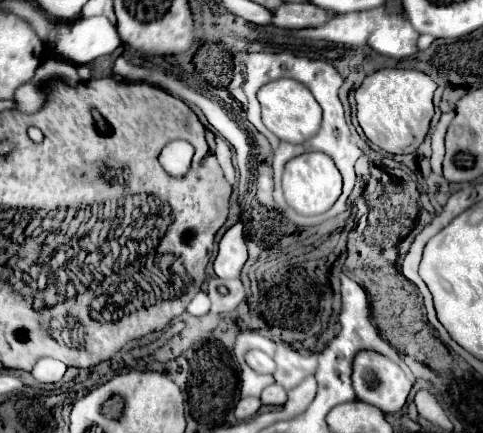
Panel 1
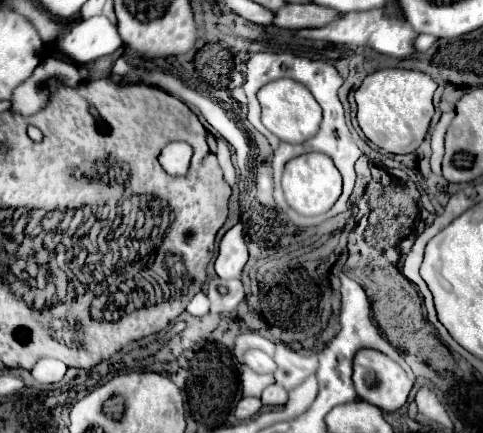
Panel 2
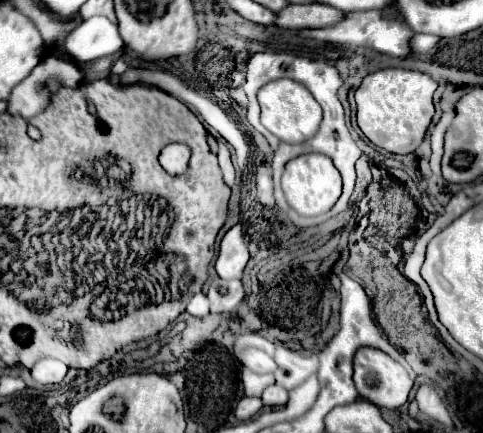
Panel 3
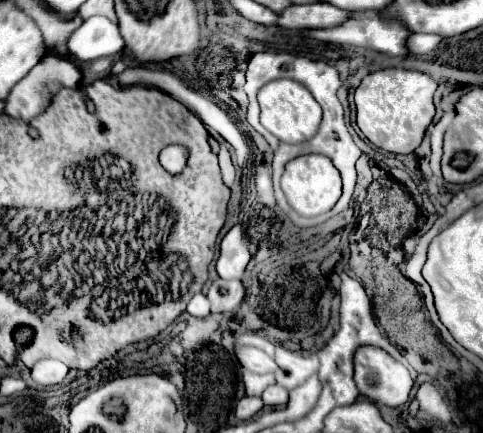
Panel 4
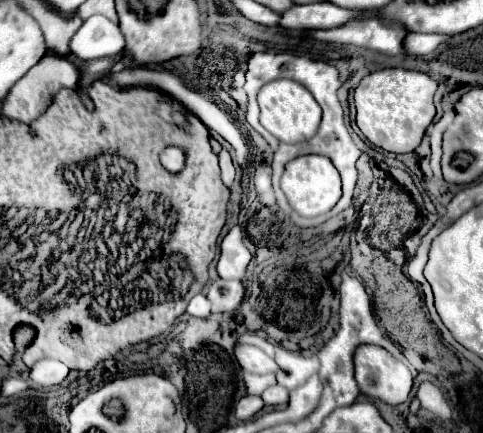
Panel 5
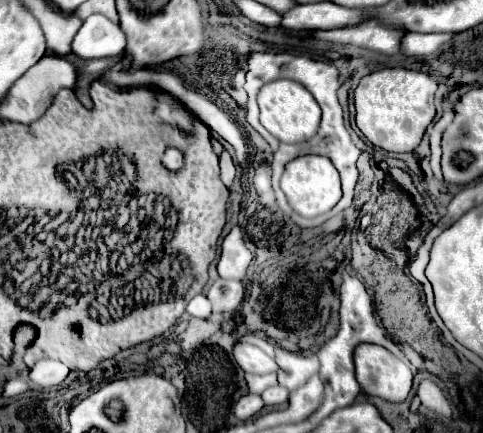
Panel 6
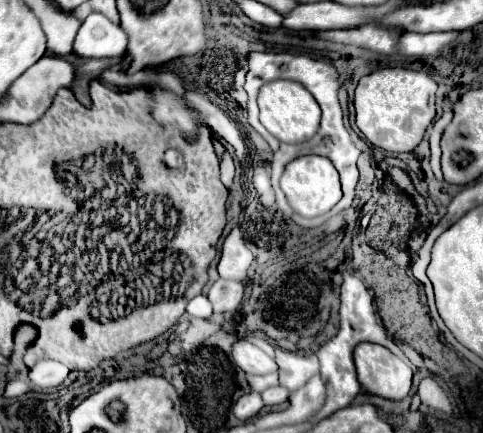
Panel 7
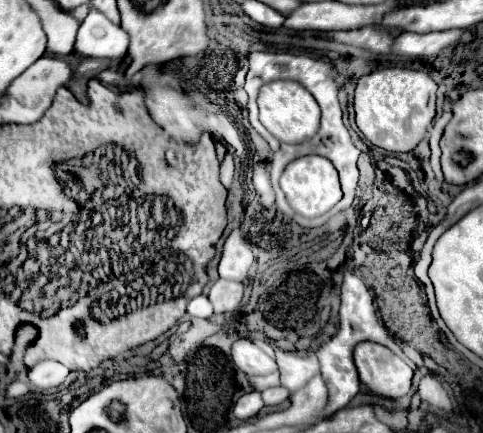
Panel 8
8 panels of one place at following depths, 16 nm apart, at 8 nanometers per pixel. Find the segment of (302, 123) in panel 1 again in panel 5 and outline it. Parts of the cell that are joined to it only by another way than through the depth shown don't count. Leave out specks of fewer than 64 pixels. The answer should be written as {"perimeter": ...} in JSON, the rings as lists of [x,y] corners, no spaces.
{"perimeter":[[[286,78],[276,80],[276,82],[268,82],[266,86],[262,86],[258,92],[258,104],[260,104],[262,126],[270,134],[274,134],[280,142],[298,144],[298,142],[312,138],[320,126],[320,120],[322,120],[322,108],[314,100],[314,96],[302,84],[286,80]]]}

